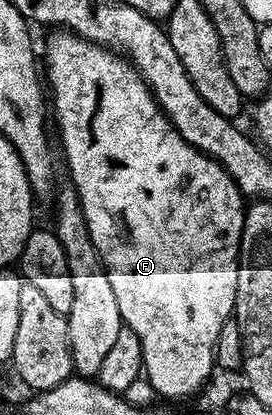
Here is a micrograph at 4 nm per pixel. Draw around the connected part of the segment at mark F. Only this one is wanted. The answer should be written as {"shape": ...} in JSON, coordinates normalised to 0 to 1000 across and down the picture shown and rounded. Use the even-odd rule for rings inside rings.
{"shape":[[[206,67],[188,75],[191,82],[162,101],[162,130],[154,120],[154,159],[176,166],[176,188],[169,178],[169,207],[184,219],[184,255],[206,263],[206,284],[199,275],[199,294],[221,301],[221,337],[235,347],[235,376],[250,386],[250,405],[265,424],[261,451],[279,460],[279,467],[294,477],[294,499],[309,513],[309,528],[316,530],[316,549],[331,559],[331,578],[346,588],[346,598],[368,610],[368,624],[375,636],[397,648],[397,663],[404,665],[404,694],[419,694],[419,713],[434,723],[434,752],[441,754],[441,773],[452,783],[471,786],[493,800],[493,810],[507,810],[507,819],[522,829],[522,867],[529,870],[526,899],[537,904],[544,920],[574,937],[577,952],[592,961],[603,959],[691,959],[702,949],[721,949],[750,928],[765,920],[765,908],[776,906],[779,892],[794,882],[794,822],[801,819],[801,800],[816,800],[816,781],[842,773],[857,764],[868,745],[868,696],[875,694],[875,646],[882,643],[882,581],[890,578],[890,549],[897,547],[897,508],[901,508],[901,470],[871,463],[868,439],[849,424],[838,422],[838,410],[809,393],[790,390],[768,371],[750,371],[721,352],[684,347],[684,337],[669,337],[669,328],[651,318],[625,299],[625,289],[588,265],[588,253],[574,248],[574,234],[559,229],[559,217],[537,200],[529,200],[529,186],[504,171],[500,161],[471,147],[449,130],[430,130],[423,120],[368,111],[353,101],[324,101],[309,92],[287,89],[287,84],[261,80],[232,67]],[[857,467],[853,487],[868,499],[849,506],[838,496],[809,496],[798,506],[776,506],[765,499],[765,484],[776,477],[798,477],[801,484],[824,487],[838,475]]]}

